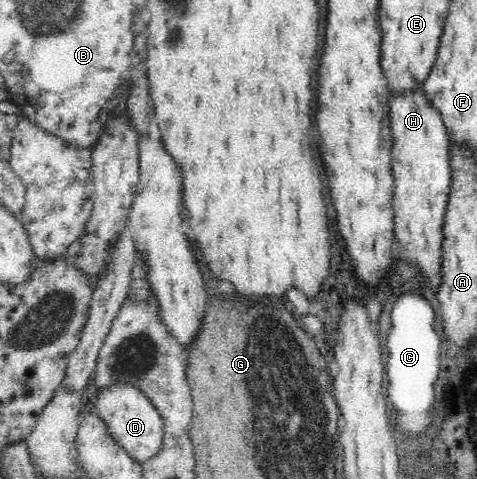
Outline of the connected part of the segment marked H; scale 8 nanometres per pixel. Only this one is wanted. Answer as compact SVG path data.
M424 89L391 93L390 133L393 137L391 166L394 176L392 207L399 258L418 266L427 275L433 292L441 286L443 223L448 205L452 170L448 154L449 135L441 113L431 104Z

